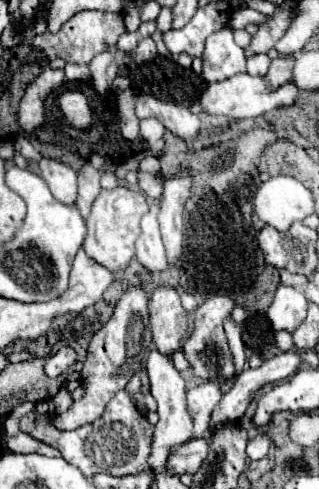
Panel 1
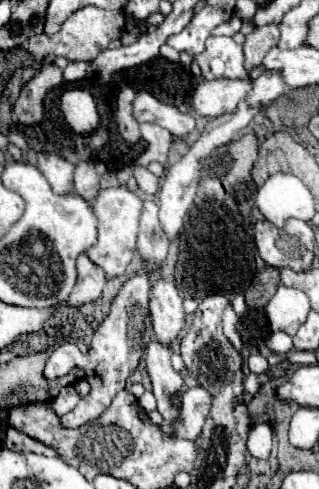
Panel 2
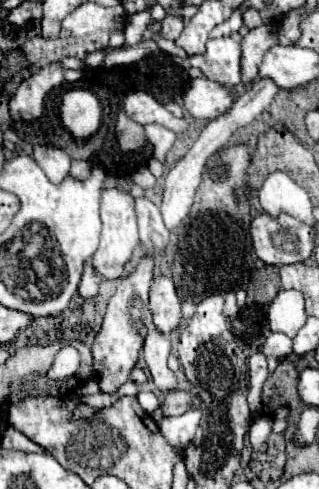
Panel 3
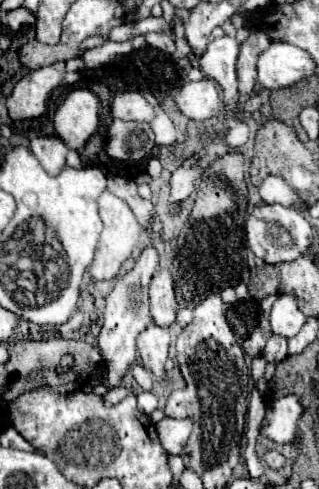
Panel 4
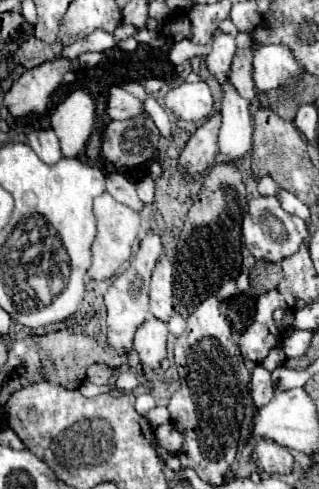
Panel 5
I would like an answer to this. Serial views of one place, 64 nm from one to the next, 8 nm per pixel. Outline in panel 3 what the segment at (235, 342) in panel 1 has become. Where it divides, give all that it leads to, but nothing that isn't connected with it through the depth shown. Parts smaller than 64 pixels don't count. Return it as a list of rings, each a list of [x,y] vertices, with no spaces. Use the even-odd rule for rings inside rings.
[[[232,290],[226,292],[226,294],[224,294],[224,300],[226,300],[226,304],[224,304],[224,314],[226,314],[226,318],[234,318],[234,316],[238,314],[238,304],[236,304],[234,292],[232,292]]]

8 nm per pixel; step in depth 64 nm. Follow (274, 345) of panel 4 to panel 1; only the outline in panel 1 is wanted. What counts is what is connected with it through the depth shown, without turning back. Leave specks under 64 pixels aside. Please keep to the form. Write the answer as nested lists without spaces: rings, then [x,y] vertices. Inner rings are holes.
[[[276,332],[276,348],[280,348],[282,352],[288,352],[294,348],[294,342],[292,342],[292,334],[290,332]]]

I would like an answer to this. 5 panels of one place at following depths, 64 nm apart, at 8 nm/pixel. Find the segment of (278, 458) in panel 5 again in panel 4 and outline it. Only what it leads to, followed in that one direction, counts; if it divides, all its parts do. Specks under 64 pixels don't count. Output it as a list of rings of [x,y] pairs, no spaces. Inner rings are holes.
[[[266,450],[264,460],[266,460],[266,466],[272,470],[282,470],[286,466],[286,456],[278,450]]]

